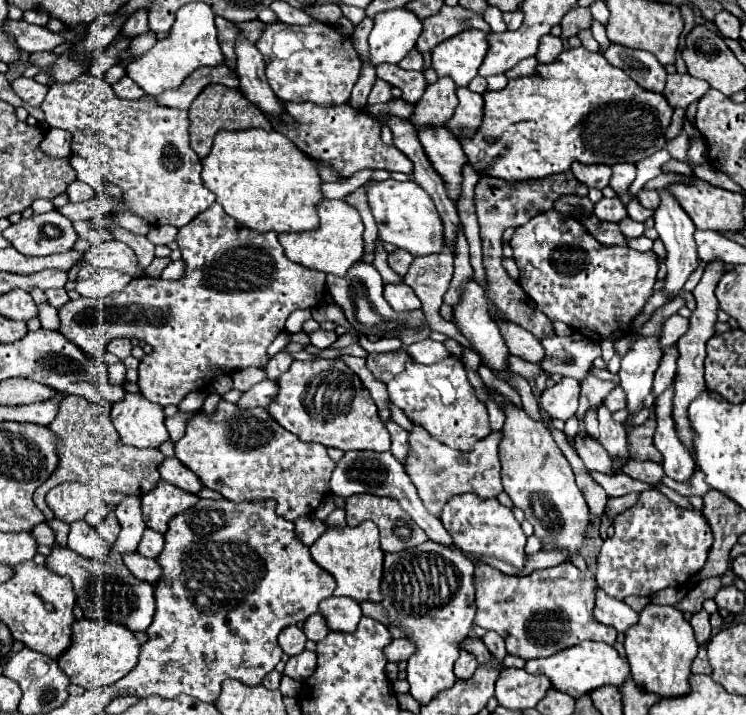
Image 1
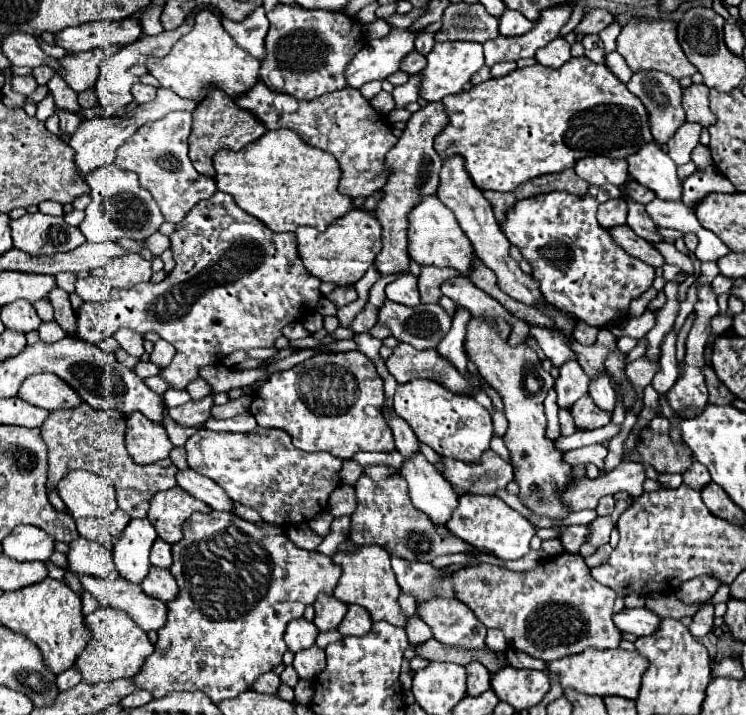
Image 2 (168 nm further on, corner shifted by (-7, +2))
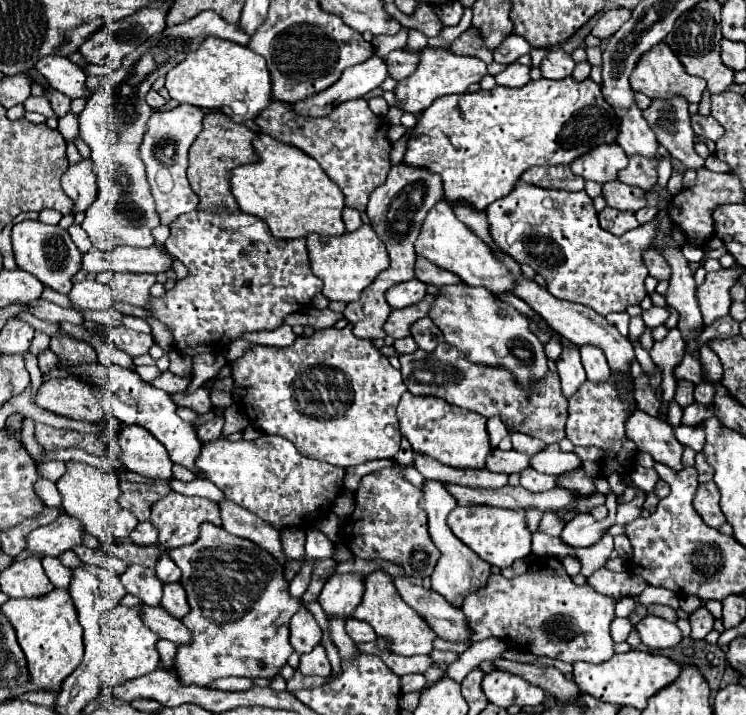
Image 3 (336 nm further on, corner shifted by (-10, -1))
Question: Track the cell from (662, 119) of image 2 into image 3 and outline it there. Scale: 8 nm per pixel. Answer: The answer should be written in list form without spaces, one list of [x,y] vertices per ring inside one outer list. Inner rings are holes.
[[[676,96],[672,100],[652,100],[652,106],[644,110],[644,118],[672,158],[678,158],[688,168],[704,166],[704,158],[694,152],[694,132],[690,126],[688,102],[684,98]]]

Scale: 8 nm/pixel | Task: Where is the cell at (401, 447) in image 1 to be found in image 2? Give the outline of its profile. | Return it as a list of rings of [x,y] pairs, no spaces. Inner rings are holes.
[[[417,453],[417,457],[405,457],[401,475],[409,485],[413,505],[427,513],[433,523],[447,523],[447,517],[451,517],[457,507],[457,493],[439,473],[435,473],[435,467],[423,457],[423,453]]]

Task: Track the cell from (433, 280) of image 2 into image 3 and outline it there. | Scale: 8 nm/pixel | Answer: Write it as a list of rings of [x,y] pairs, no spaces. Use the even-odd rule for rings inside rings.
[[[426,296],[424,300],[420,300],[418,304],[410,306],[410,308],[392,310],[388,322],[384,324],[386,334],[392,336],[392,338],[406,338],[406,336],[410,336],[410,324],[414,324],[416,320],[420,320],[420,318],[424,318],[428,314],[432,300],[434,300],[434,296]]]

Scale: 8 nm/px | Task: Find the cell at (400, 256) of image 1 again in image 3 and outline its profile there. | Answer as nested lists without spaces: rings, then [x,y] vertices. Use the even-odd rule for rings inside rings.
[[[352,324],[344,330],[322,328],[312,336],[298,336],[284,348],[252,346],[238,360],[228,364],[232,368],[234,388],[246,390],[240,398],[240,408],[248,420],[266,434],[288,438],[304,456],[350,468],[370,460],[390,460],[400,450],[402,434],[398,428],[396,406],[408,388],[400,370],[392,368],[388,358],[372,344],[370,338],[356,338],[352,334]]]

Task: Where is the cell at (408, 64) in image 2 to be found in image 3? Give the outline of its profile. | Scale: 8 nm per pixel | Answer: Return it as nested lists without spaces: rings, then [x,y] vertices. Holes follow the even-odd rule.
[[[394,50],[390,52],[384,60],[386,60],[386,66],[390,68],[390,78],[394,80],[404,80],[408,78],[416,66],[418,66],[418,52],[406,52],[406,50]]]

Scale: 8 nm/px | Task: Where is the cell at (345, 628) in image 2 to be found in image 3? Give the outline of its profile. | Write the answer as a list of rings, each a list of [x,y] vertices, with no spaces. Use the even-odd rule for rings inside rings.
[[[348,618],[348,620],[346,620],[346,632],[348,632],[348,636],[350,636],[356,644],[374,642],[374,640],[376,640],[374,630],[372,630],[366,622],[360,622],[360,620],[354,620],[354,618]]]

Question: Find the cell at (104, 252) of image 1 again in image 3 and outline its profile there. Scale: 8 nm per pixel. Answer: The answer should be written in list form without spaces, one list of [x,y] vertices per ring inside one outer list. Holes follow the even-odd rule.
[[[114,274],[108,288],[112,292],[114,302],[148,308],[152,284],[156,284],[154,274]]]

